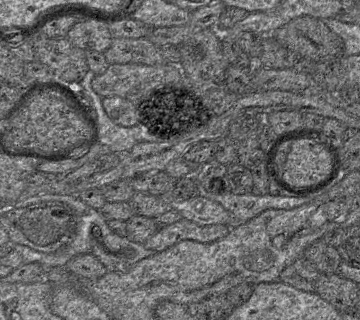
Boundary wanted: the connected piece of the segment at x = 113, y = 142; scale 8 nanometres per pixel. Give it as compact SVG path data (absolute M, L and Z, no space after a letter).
M89 69L83 80L76 86L80 90L84 90L90 98L91 106L96 114L99 143L108 151L123 154L129 152L139 142L161 141L161 139L153 135L142 125L141 122L131 127L124 127L113 122L105 112L102 104L103 98L92 88L91 82L95 75Z

